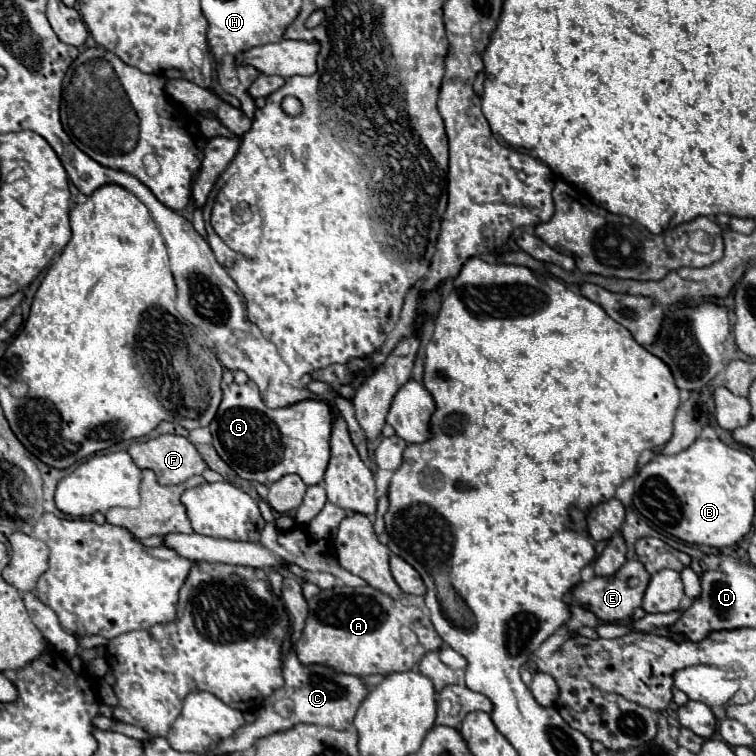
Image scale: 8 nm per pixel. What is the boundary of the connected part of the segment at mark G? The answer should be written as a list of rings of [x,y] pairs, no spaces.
[[[254,381],[244,385],[230,383],[218,409],[218,417],[210,423],[214,449],[232,467],[238,477],[270,485],[284,475],[300,475],[304,485],[318,485],[330,459],[330,431],[334,413],[324,401],[308,399],[282,409],[270,409],[262,403]]]

